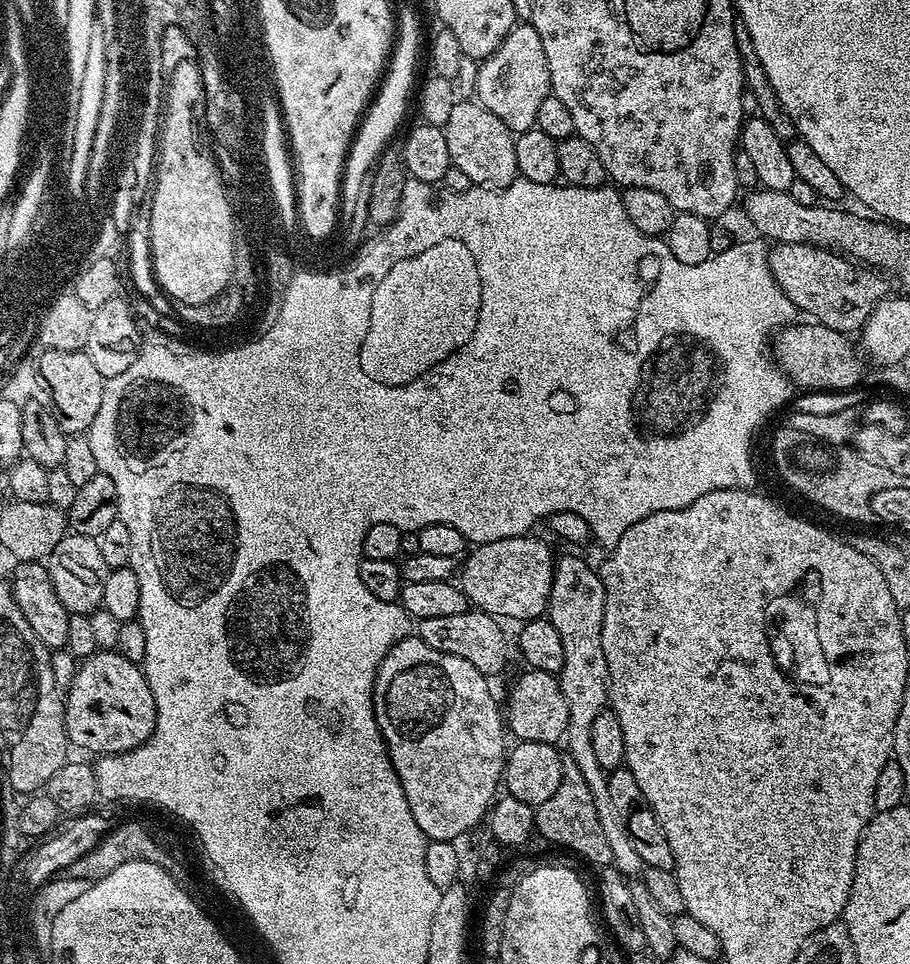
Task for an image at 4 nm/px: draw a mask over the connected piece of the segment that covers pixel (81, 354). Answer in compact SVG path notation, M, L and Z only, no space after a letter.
M43 349L39 353L38 359L38 376L44 384L48 387L48 392L52 395L50 399L50 407L56 414L56 421L61 430L66 434L84 434L91 429L95 416L100 413L102 406L102 394L104 393L105 376L98 374L98 369L94 367L94 362L90 362L87 351L81 350L75 352L74 350L50 350Z

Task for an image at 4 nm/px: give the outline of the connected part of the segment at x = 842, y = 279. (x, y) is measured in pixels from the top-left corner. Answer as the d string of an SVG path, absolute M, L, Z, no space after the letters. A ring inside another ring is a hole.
M773 243L768 260L772 278L783 292L783 299L801 308L808 315L805 317L825 324L835 332L859 333L877 304L886 296L885 277L879 271L853 262L831 248L815 248L813 244Z

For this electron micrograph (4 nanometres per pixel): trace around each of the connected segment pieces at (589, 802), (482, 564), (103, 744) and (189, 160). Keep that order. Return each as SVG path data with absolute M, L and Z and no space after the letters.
M564 760L564 779L560 781L558 790L554 790L554 798L546 798L546 802L536 808L536 832L560 848L577 852L582 859L589 860L595 866L612 863L610 845L606 843L606 834L602 834L602 822L598 822L594 794L590 794L590 786L586 786L578 766L574 766L572 760Z
M536 534L502 538L498 542L475 545L463 557L458 583L473 609L505 621L539 620L548 610L553 567L551 546Z
M97 650L92 656L79 661L73 682L66 691L64 725L68 731L69 745L76 747L77 744L95 754L119 754L140 746L148 740L156 725L154 694L150 694L143 667L122 658L122 654L115 650Z
M195 60L179 61L173 68L167 77L165 126L158 137L152 213L146 217L152 241L152 266L157 283L172 300L180 297L185 302L206 302L207 296L213 296L221 283L228 280L232 244L228 241L224 196L216 185L216 168L212 168L208 148L200 140L203 74Z

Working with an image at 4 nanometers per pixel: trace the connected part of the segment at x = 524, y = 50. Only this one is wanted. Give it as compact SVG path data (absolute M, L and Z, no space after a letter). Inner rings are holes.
M520 22L506 34L502 46L492 56L488 56L477 70L477 88L475 99L482 107L490 110L495 117L500 118L513 134L529 132L536 126L538 109L552 91L550 82L550 66L546 66L546 50L542 50L542 38L538 38L538 30L534 30L531 23Z

